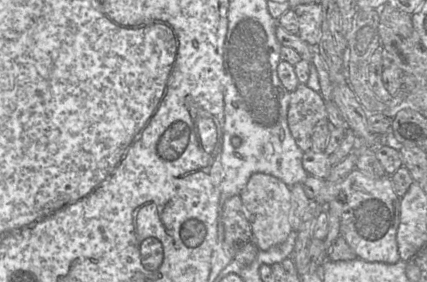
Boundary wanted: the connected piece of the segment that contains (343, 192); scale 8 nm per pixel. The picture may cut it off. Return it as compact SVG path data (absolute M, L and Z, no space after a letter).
M355 168L337 183L308 175L302 186L307 197L323 208L333 200L343 203L340 233L358 258L386 264L395 264L400 260L396 241L400 221L400 197L394 192L389 176L370 178Z

